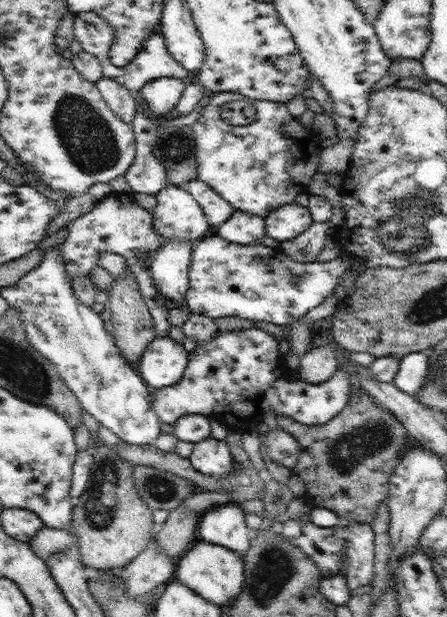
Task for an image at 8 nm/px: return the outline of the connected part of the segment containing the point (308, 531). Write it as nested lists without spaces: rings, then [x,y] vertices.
[[[285,519],[278,526],[280,533],[291,544],[298,546],[315,564],[322,574],[322,578],[331,578],[340,574],[341,555],[345,553],[349,559],[347,572],[343,575],[351,592],[357,588],[370,584],[374,577],[374,530],[371,524],[357,522],[342,522],[331,528],[321,528],[310,520]]]

